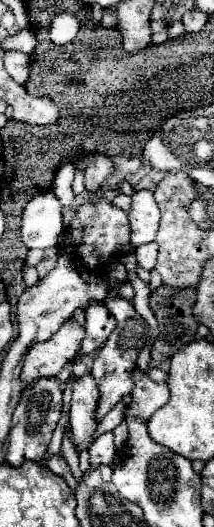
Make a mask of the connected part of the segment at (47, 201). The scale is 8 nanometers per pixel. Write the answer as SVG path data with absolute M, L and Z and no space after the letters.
M52 191L36 195L22 213L22 241L28 249L60 247L64 237L62 205Z

